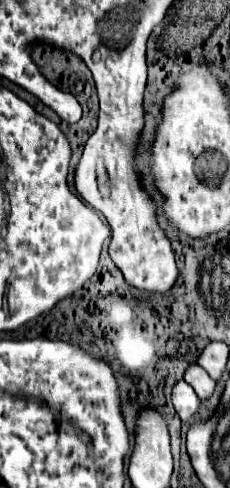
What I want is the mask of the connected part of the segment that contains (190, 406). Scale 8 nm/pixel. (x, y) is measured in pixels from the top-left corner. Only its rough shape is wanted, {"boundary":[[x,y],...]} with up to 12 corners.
{"boundary":[[185,380],[175,384],[171,398],[181,420],[195,416],[201,404]]}

